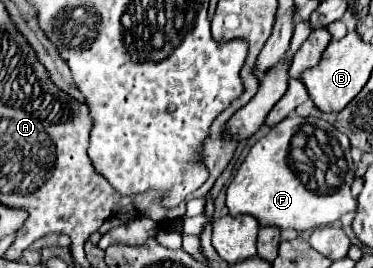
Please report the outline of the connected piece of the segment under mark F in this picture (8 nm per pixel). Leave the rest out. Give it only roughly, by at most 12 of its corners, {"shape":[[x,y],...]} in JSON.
{"shape":[[289,115],[227,187],[229,215],[295,231],[355,213],[351,171],[329,195],[289,167]]}

